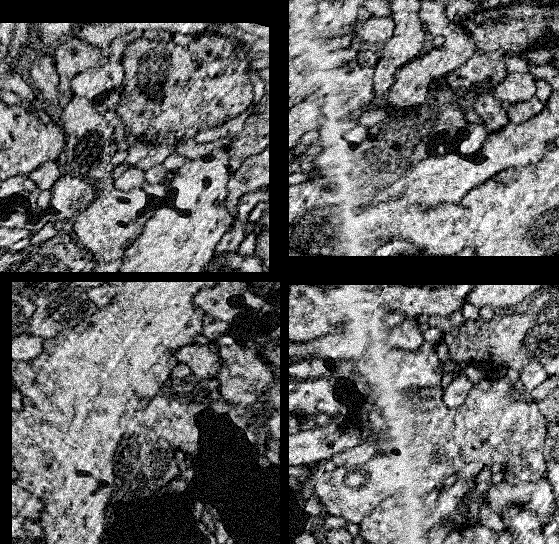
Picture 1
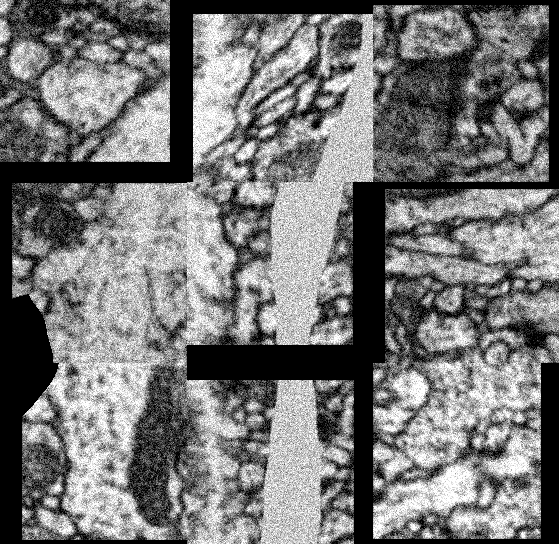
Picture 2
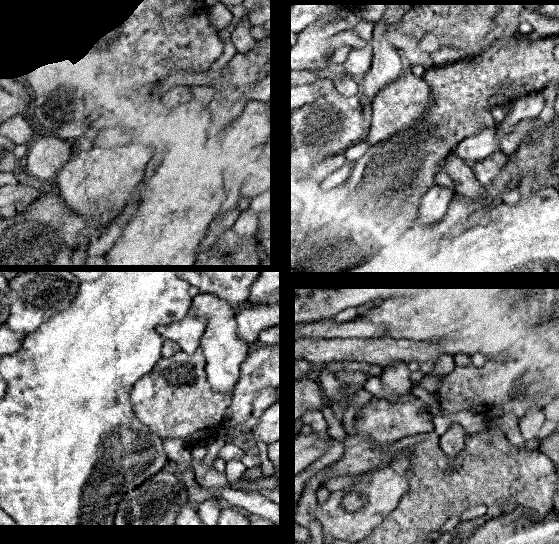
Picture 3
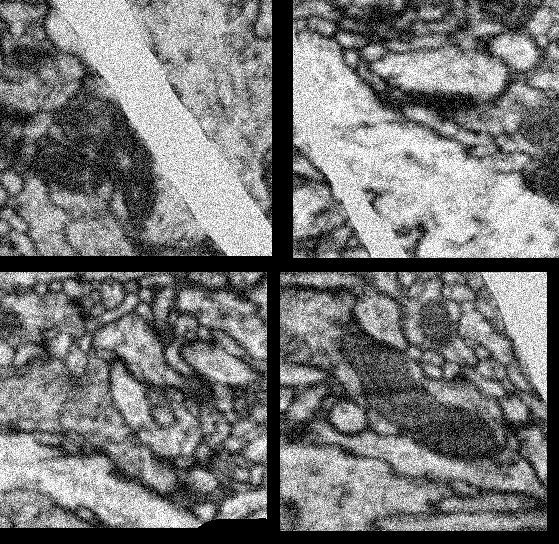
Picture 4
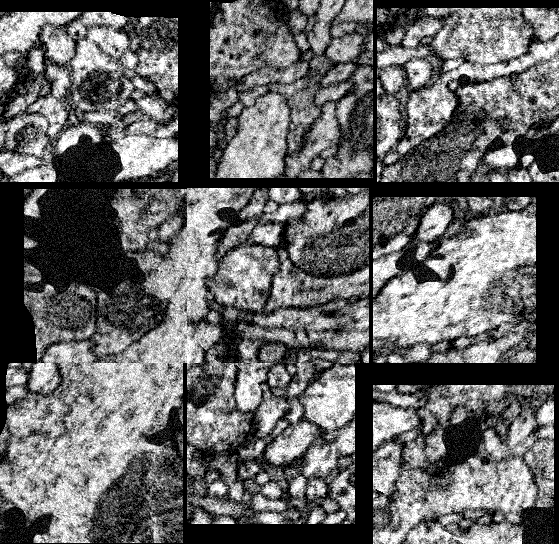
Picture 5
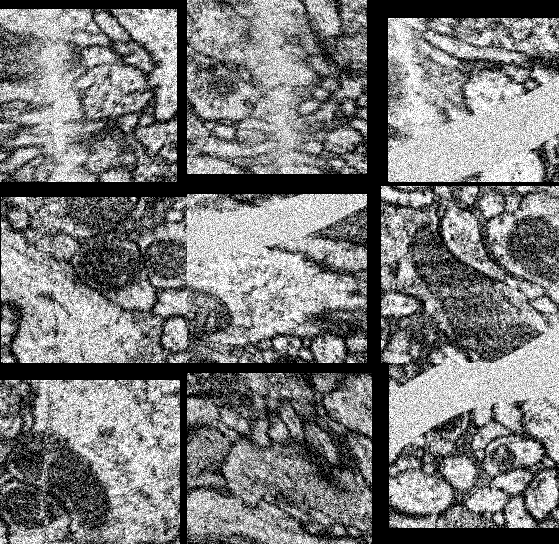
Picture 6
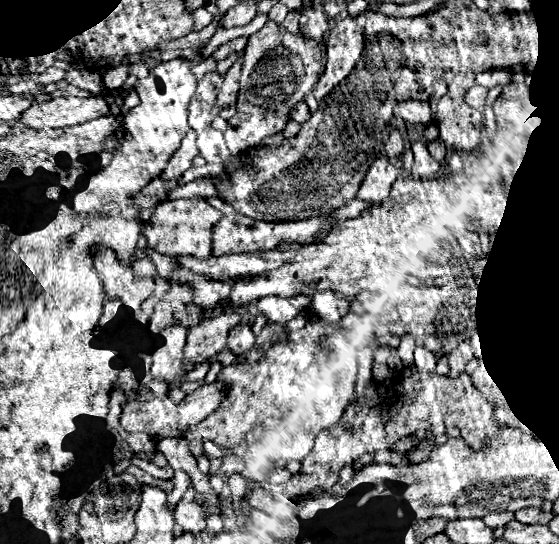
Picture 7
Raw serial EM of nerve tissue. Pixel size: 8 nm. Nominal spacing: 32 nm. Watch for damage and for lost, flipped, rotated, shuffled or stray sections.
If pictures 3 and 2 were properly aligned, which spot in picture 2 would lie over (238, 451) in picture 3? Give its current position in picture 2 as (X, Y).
(258, 405)

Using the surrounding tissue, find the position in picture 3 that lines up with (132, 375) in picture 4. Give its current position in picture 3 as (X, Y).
(384, 463)

